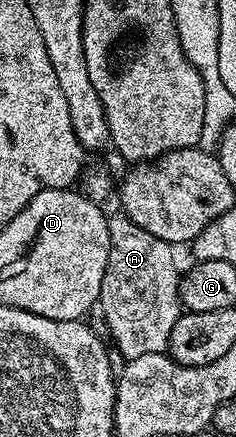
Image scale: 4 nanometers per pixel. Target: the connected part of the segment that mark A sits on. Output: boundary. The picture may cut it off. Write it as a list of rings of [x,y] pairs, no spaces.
[[[124,213],[115,214],[110,215],[108,220],[108,266],[100,286],[100,298],[97,303],[99,310],[101,308],[105,324],[124,361],[141,358],[143,354],[166,353],[171,330],[183,314],[181,296],[178,294],[181,272],[179,268],[177,270],[174,254],[176,251],[171,244],[163,242],[161,238],[156,238],[137,223],[131,222]]]

